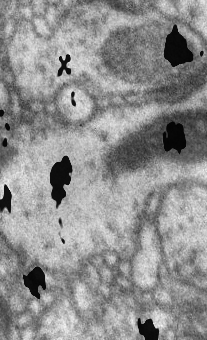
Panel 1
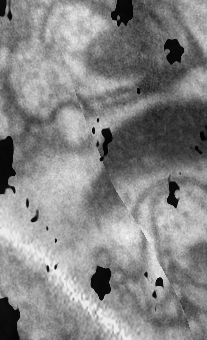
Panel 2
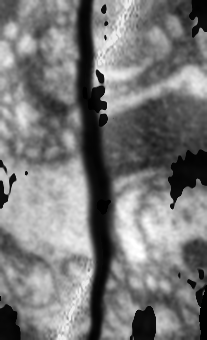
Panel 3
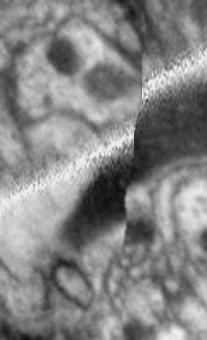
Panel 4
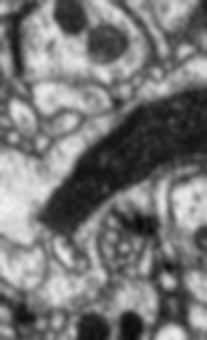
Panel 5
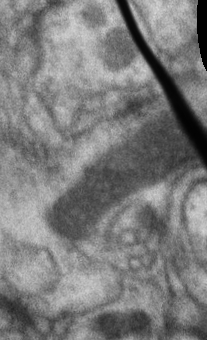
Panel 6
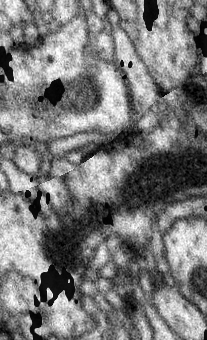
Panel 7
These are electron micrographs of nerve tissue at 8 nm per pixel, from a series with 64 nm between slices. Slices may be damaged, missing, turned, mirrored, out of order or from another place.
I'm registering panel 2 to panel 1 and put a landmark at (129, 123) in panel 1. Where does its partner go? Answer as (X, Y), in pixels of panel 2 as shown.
(119, 121)

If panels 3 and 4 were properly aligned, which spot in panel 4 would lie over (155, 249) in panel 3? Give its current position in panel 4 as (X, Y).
(179, 237)

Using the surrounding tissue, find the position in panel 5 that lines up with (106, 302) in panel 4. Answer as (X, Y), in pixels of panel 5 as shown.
(102, 268)

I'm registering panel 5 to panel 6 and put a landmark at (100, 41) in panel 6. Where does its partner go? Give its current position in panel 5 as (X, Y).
(81, 41)

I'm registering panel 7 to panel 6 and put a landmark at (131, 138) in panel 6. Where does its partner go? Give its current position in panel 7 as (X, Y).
(116, 170)

